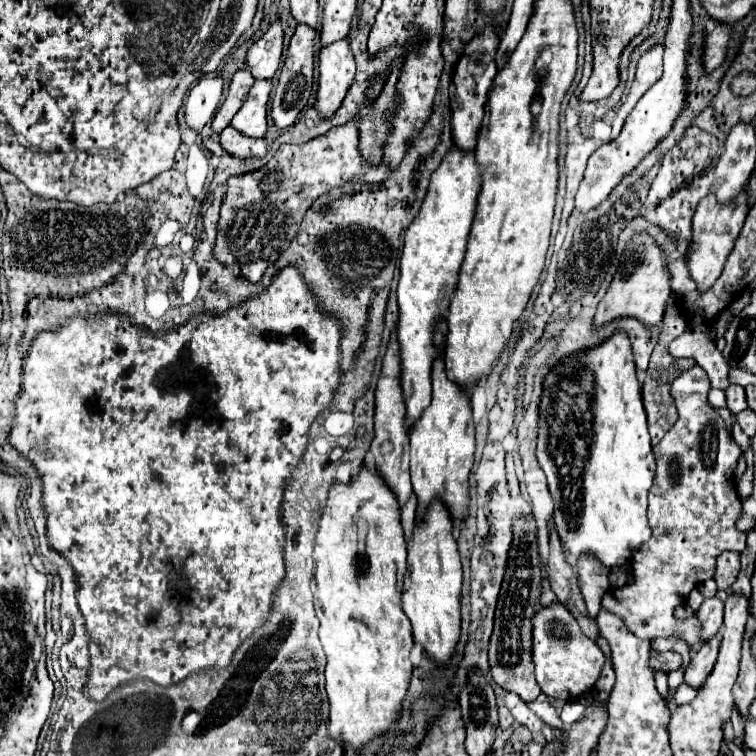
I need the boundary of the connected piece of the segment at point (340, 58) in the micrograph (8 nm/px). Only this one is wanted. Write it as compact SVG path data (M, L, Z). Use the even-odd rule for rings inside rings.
M342 39L328 47L320 49L318 55L318 91L316 91L316 109L322 119L330 119L342 105L356 73L354 55L350 41Z

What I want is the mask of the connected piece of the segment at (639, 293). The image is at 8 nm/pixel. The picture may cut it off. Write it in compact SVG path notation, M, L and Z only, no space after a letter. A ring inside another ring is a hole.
M638 233L628 241L626 249L622 251L614 279L598 305L594 325L600 327L616 317L638 317L646 327L658 325L662 321L668 297L670 297L670 271L664 265L664 253L656 245L652 235Z

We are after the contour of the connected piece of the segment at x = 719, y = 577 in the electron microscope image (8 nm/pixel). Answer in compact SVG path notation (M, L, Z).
M724 551L720 557L718 557L718 565L716 565L716 583L718 583L718 589L730 589L732 583L736 581L740 573L740 553L736 551Z

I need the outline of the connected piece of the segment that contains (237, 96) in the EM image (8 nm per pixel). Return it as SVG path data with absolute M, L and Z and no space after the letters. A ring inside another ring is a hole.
M246 67L234 73L234 77L232 77L232 81L230 81L228 97L226 97L224 105L218 109L218 113L216 113L214 121L212 121L214 133L220 135L220 133L230 125L232 117L234 117L234 115L238 113L238 109L242 107L242 103L244 103L244 99L246 99L246 95L248 95L248 91L250 91L252 85L254 85L254 79L252 79L252 75L250 75L250 71L248 71Z

